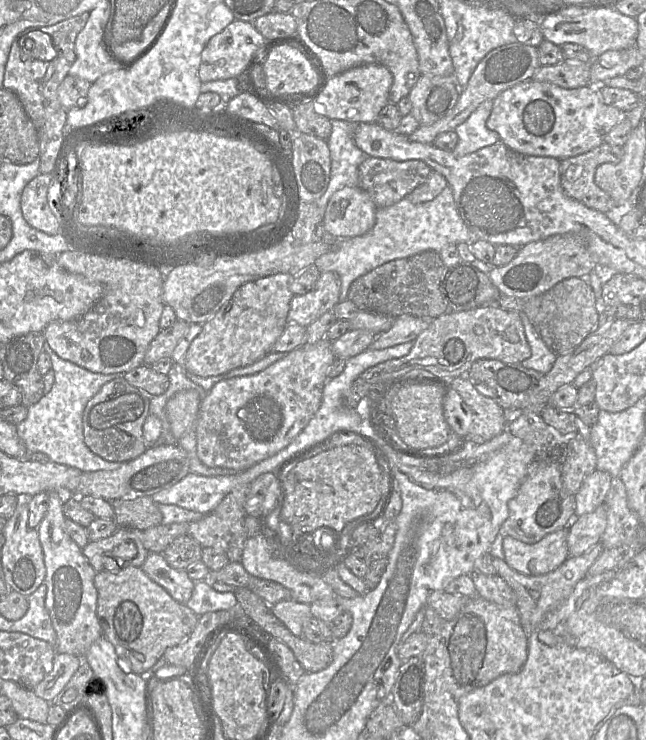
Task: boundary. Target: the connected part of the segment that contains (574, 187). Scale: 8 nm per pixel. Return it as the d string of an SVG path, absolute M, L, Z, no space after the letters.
M603 142L598 147L560 161L560 180L565 194L585 206L608 213L614 201L594 181L597 167L604 163L617 164L623 157L623 147Z

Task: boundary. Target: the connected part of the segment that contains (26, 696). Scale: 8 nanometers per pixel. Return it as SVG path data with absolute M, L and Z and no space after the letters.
M3 680L1 693L11 701L18 718L42 724L47 723L50 703L38 697L33 689L28 689L10 680Z

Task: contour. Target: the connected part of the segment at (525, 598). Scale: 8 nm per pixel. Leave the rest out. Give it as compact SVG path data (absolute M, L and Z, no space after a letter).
M601 542L580 556L569 556L558 568L544 575L530 576L512 569L505 560L494 557L493 565L498 576L502 577L514 590L517 597L517 609L524 632L529 636L538 628L549 612L561 605L572 593L576 584L587 574L604 547Z

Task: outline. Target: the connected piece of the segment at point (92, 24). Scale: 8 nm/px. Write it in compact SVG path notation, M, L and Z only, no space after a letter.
M110 2L109 7L106 7L106 12L101 13L101 11L92 9L89 11L89 18L84 28L78 33L75 40L75 61L72 63L68 74L72 76L77 76L93 83L96 79L102 75L109 73L111 71L116 71L120 69L117 62L112 61L102 46L102 35L105 30L106 24L110 17Z

